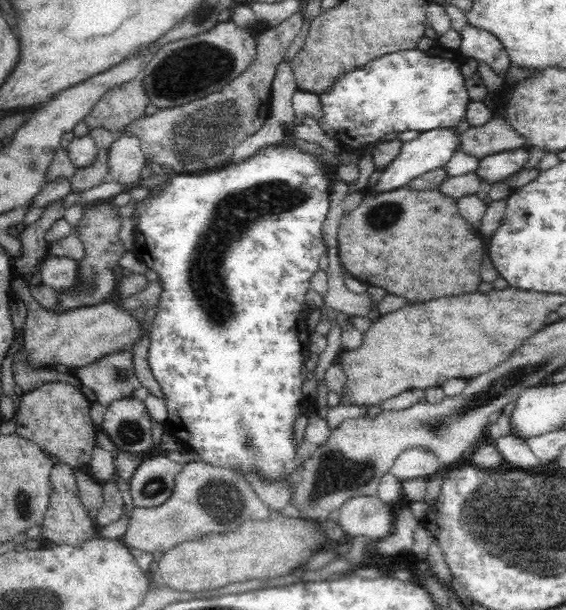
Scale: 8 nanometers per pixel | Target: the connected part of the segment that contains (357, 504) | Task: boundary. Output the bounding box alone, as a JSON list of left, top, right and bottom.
[337,494,391,543]

